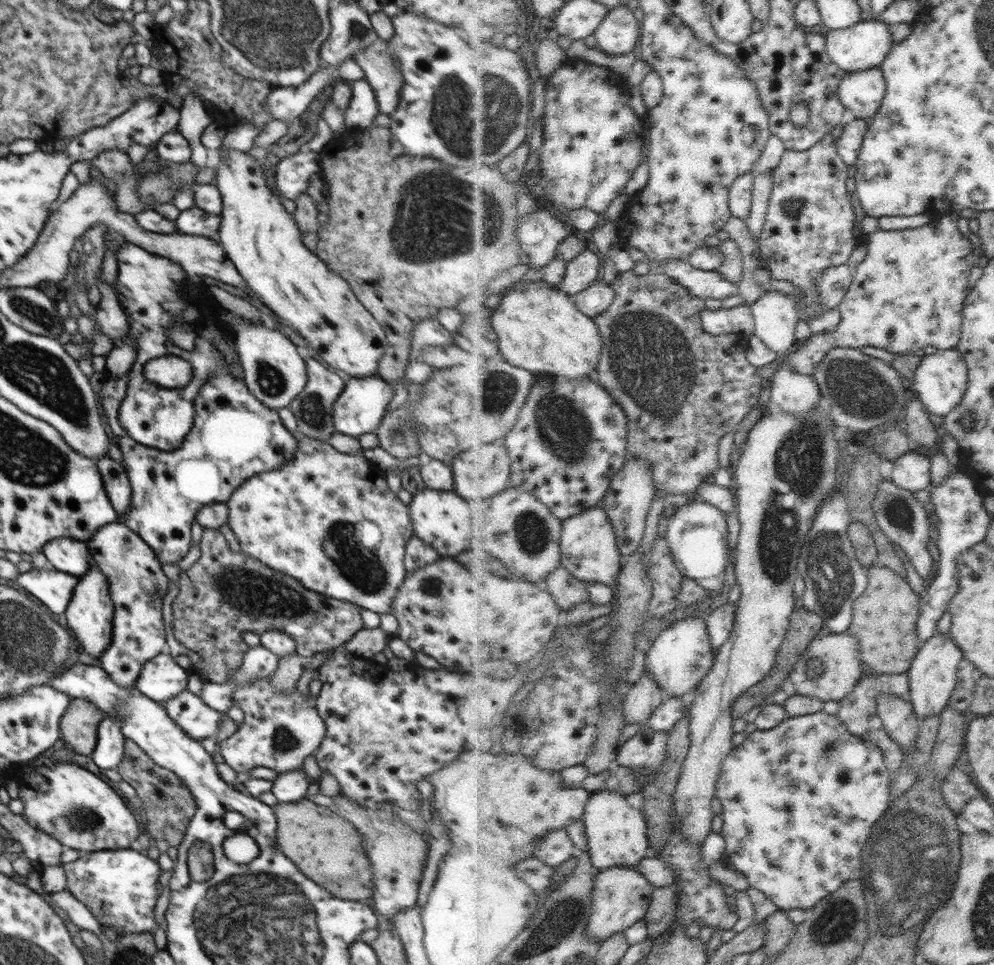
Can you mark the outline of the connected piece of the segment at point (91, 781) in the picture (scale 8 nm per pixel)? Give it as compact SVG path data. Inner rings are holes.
M60 762L56 766L33 766L34 772L19 779L19 799L24 803L22 818L38 830L48 833L60 841L64 848L75 848L83 852L111 851L131 846L133 840L138 840L140 834L138 822L127 808L120 793L114 791L114 785L88 770L72 764Z

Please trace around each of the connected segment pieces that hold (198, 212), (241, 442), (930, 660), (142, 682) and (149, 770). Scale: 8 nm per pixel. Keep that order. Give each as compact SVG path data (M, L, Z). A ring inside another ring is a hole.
M198 207L181 211L175 220L180 233L208 238L213 238L219 232L221 222L221 214L210 214Z
M220 366L220 370L212 372L212 376L208 376L208 380L202 384L200 394L193 405L195 414L192 428L186 434L182 446L172 452L138 443L120 425L118 410L127 394L127 373L112 377L104 372L102 385L102 391L97 396L99 406L110 434L118 438L118 446L123 456L122 464L132 485L130 508L124 512L124 516L119 517L118 521L124 522L133 532L136 532L140 539L154 551L162 565L179 562L188 554L192 542L190 528L200 508L215 502L225 503L233 491L248 478L262 472L276 470L296 458L296 448L298 448L296 434L292 434L284 426L277 409L264 405L252 396L247 390L246 383L233 376L228 366L224 368Z
M935 633L924 643L924 646L920 646L915 663L908 672L911 676L913 705L918 721L939 715L943 711L946 700L950 698L950 694L956 687L956 668L960 658L962 658L962 652L948 634Z
M165 651L142 665L135 687L157 703L166 704L186 689L188 676L189 672Z
M129 739L125 740L124 759L117 768L122 780L133 786L136 794L143 801L146 820L148 820L146 830L152 841L166 840L169 846L180 845L182 838L186 835L188 821L192 819L197 808L192 791L188 789L186 783L181 782L174 772L153 762L144 750Z

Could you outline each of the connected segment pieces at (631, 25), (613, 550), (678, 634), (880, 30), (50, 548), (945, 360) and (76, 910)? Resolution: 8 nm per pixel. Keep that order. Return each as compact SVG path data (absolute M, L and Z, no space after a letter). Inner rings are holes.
M622 5L602 23L599 30L595 32L598 45L611 54L631 53L640 36L643 36L643 21L634 16L633 10L627 5Z
M603 507L588 509L564 521L563 566L584 582L601 582L618 586L626 561L619 548L619 537L608 511Z
M687 617L676 621L665 631L661 631L650 648L646 664L645 670L650 671L660 681L667 697L684 698L687 695L694 695L716 665L716 650L710 636L707 618Z
M874 18L871 21L860 21L858 25L850 28L831 30L827 36L828 52L832 60L847 72L860 72L882 67L894 49L894 45L897 44L892 37L890 28L892 30L892 26L882 18Z
M59 537L42 547L48 567L72 576L82 576L90 568L91 558L86 541Z
M938 349L934 354L922 354L920 365L916 367L913 393L922 402L925 411L931 416L946 417L947 414L962 400L967 392L966 380L970 380L970 374L966 370L966 358L958 354L958 349Z
M64 889L53 893L51 897L56 906L67 912L73 928L81 927L82 929L94 932L100 939L102 938L102 927L100 927L100 923L96 920L96 917L82 902L76 900L68 890Z

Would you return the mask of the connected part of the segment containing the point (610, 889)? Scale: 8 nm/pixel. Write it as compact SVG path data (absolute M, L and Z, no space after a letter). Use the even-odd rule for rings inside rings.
M630 866L610 868L601 872L595 880L594 913L588 926L594 940L606 941L616 932L625 932L647 918L655 898L654 884L642 872Z

